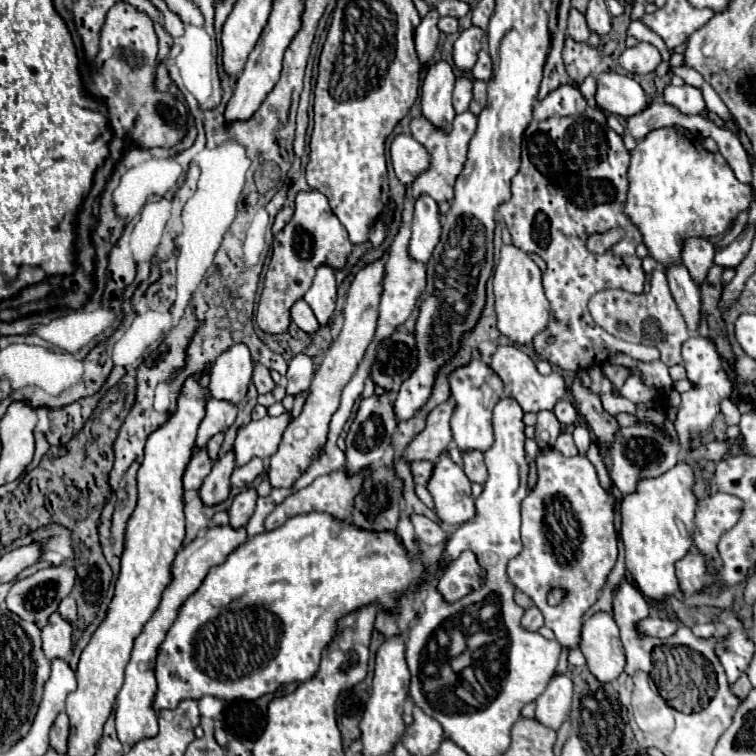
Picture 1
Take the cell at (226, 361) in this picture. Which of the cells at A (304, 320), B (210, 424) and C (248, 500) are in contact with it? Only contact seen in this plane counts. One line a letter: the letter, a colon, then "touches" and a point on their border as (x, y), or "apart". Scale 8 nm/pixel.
A: apart
B: touches (225, 399)
C: apart

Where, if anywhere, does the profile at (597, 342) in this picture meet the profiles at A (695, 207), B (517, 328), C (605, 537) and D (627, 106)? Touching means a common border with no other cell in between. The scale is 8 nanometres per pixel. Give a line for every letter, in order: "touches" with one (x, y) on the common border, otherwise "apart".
A: touches (626, 198)
B: touches (548, 309)
C: apart
D: touches (600, 107)

